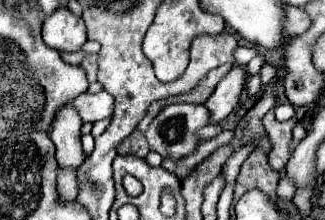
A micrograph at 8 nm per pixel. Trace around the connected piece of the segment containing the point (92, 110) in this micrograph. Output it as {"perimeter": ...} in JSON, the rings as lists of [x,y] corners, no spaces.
{"perimeter":[[[105,90],[99,94],[91,94],[91,92],[79,94],[73,100],[73,106],[83,118],[83,122],[97,122],[113,116],[113,98]]]}

